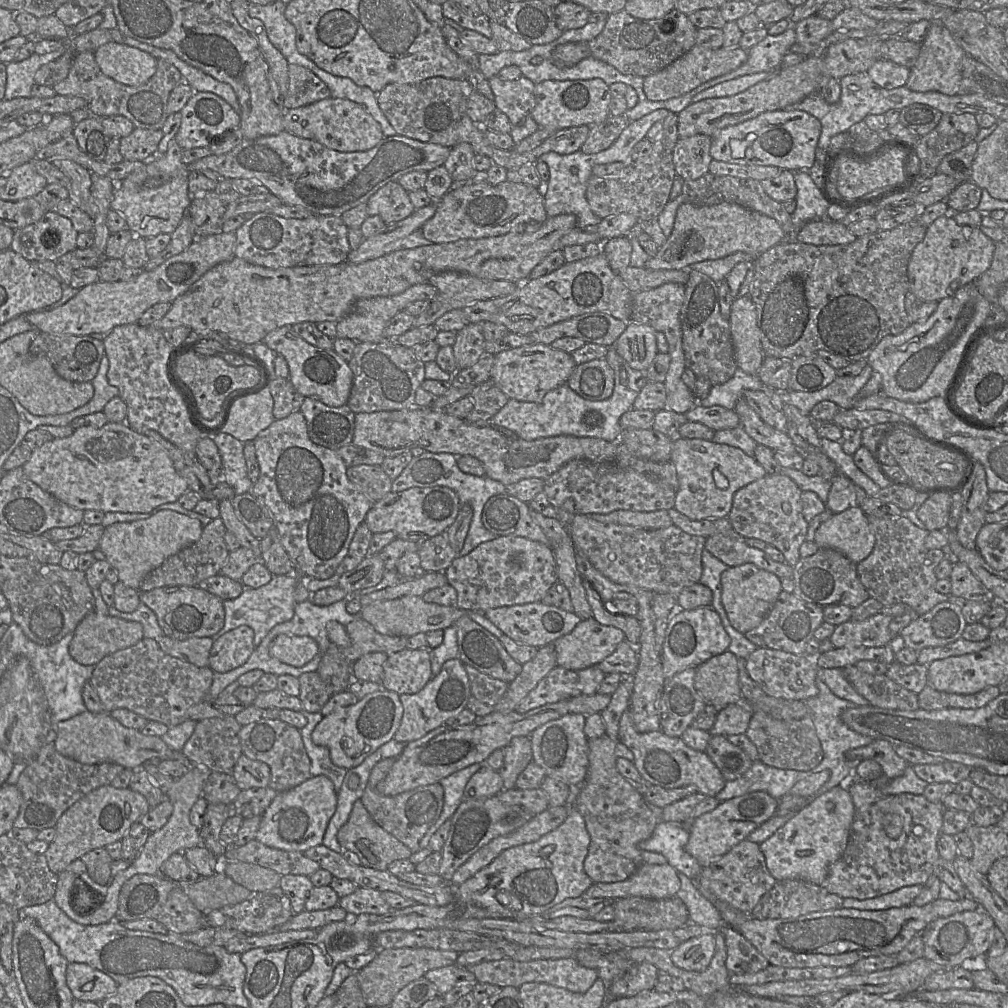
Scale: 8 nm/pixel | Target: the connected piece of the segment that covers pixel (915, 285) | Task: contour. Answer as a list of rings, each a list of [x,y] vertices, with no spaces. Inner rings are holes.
[[[952,212],[941,216],[927,227],[923,240],[916,245],[911,254],[907,268],[909,291],[924,301],[939,302],[980,277],[990,267],[994,250],[994,242],[979,227],[957,224]]]

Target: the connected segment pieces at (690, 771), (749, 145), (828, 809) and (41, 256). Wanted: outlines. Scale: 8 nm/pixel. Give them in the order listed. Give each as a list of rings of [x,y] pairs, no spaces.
[[[630,708],[621,716],[618,740],[632,751],[633,762],[637,770],[650,784],[665,789],[694,785],[697,787],[697,792],[703,793],[707,797],[716,797],[727,782],[705,751],[690,748],[681,737],[667,736],[661,730],[647,733],[638,732],[634,726]]]
[[[783,109],[763,112],[758,116],[722,129],[711,137],[714,160],[739,165],[776,166],[790,171],[809,171],[821,135],[820,121],[808,112]]]
[[[843,779],[839,785],[820,795],[795,813],[772,836],[759,844],[769,872],[777,881],[800,879],[821,885],[828,875],[830,866],[842,856],[847,846],[855,812],[856,808],[848,791],[847,782]]]
[[[52,210],[46,211],[36,223],[13,230],[10,248],[32,262],[57,262],[61,256],[77,248],[79,233],[72,222]]]

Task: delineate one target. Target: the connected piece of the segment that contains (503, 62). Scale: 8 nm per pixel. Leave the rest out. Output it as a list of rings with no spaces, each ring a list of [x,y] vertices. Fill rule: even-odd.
[[[540,44],[531,45],[530,48],[523,51],[498,51],[495,54],[479,54],[478,55],[478,71],[482,77],[487,79],[498,76],[499,71],[510,65],[522,65],[523,76],[529,78],[529,65],[534,56],[541,56],[543,59],[550,58],[550,46]]]

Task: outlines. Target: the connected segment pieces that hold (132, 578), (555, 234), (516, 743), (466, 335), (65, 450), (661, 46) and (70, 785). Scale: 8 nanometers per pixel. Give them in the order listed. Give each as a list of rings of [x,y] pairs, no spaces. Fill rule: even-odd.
[[[160,510],[148,519],[131,522],[117,522],[107,528],[101,537],[99,548],[111,567],[118,573],[119,580],[126,586],[139,590],[143,580],[154,569],[158,568],[170,556],[175,555],[183,548],[195,543],[201,537],[204,526],[196,519],[187,515],[172,511]]]
[[[560,214],[548,217],[540,228],[532,233],[508,232],[494,237],[431,243],[412,249],[402,248],[361,263],[343,262],[337,265],[267,268],[235,256],[203,274],[186,292],[171,303],[171,308],[163,318],[150,326],[161,331],[179,326],[187,326],[192,330],[214,330],[235,341],[252,345],[261,343],[269,332],[285,325],[300,322],[338,322],[351,312],[354,304],[360,299],[397,295],[415,284],[428,283],[433,275],[441,272],[464,272],[482,279],[506,280],[518,286],[526,285],[531,280],[528,276],[533,268],[551,251],[559,248],[560,238],[576,226],[577,217],[574,214]]]
[[[517,736],[504,748],[504,763],[499,773],[505,790],[516,787],[518,776],[533,761],[530,736]]]
[[[469,323],[457,332],[453,353],[459,369],[473,366],[485,352],[485,338],[480,323]]]
[[[126,423],[77,428],[69,437],[54,438],[33,450],[22,468],[45,492],[83,511],[149,513],[159,505],[177,502],[190,490],[164,448]]]
[[[624,9],[608,15],[604,29],[593,39],[558,45],[552,52],[555,64],[570,67],[592,57],[626,75],[647,77],[683,56],[696,45],[697,28],[688,16],[673,9],[662,18],[640,19]]]
[[[54,743],[44,744],[38,754],[30,761],[21,773],[16,786],[22,802],[14,828],[31,828],[38,831],[55,827],[61,815],[76,801],[92,790],[111,781],[125,768],[110,762],[83,764],[60,754]]]

